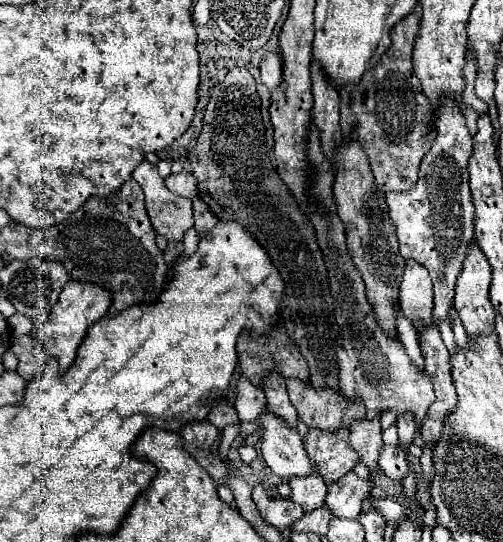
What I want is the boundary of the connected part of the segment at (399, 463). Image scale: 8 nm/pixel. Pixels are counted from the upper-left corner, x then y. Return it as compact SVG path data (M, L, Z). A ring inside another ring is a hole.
M386 445L382 449L380 467L382 467L384 475L390 481L394 481L396 485L402 485L402 479L410 473L408 461L406 461L406 453L400 447L394 447L394 445Z

